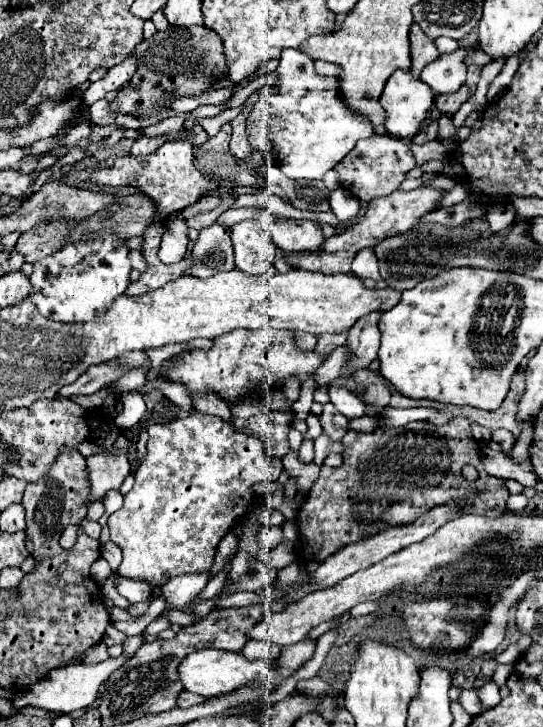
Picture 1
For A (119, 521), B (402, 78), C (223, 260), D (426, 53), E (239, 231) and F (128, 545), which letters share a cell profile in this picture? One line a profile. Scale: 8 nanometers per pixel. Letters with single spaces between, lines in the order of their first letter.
A F
B
C
D
E

